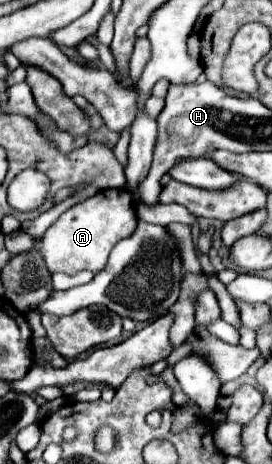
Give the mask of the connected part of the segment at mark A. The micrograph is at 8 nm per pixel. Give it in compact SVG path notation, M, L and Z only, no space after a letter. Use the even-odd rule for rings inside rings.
M105 189L65 211L39 239L39 251L51 273L77 273L81 269L101 271L111 249L135 231L137 215L133 199L125 189Z

